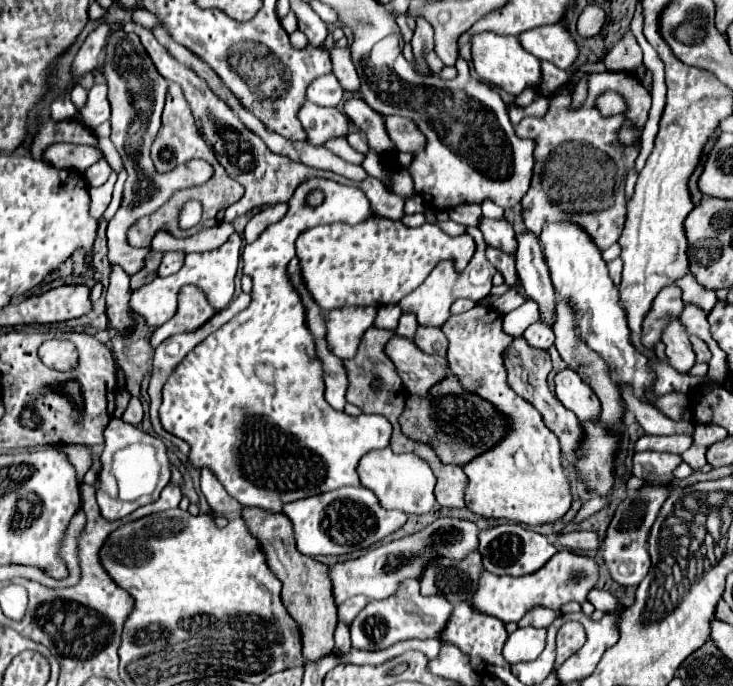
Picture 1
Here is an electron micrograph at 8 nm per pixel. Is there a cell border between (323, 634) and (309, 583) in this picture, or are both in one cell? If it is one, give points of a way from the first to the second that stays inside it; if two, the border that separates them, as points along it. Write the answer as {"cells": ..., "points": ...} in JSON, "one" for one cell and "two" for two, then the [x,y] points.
{"cells":"one","points":[[319,606]]}

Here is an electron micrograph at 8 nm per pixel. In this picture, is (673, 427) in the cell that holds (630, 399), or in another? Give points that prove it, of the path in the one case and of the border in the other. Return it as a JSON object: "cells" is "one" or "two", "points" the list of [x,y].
{"cells":"one","points":[[651,413]]}

